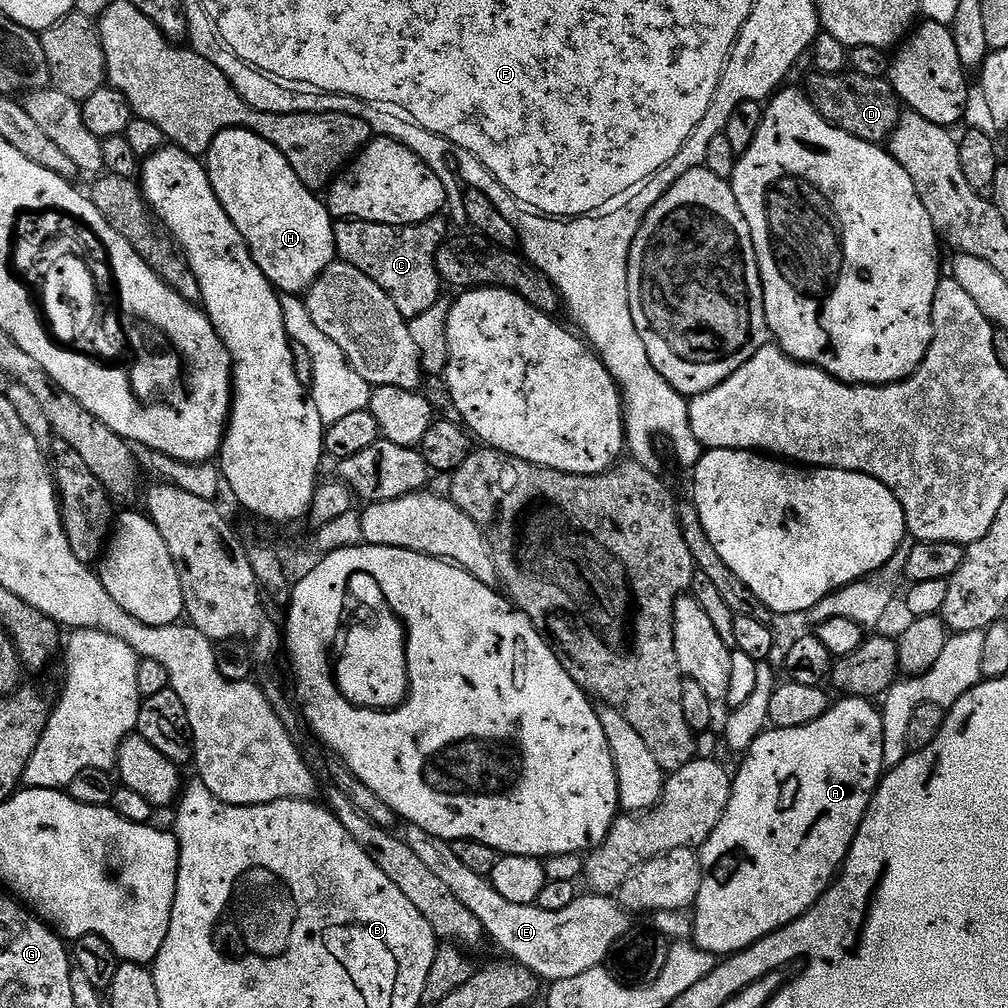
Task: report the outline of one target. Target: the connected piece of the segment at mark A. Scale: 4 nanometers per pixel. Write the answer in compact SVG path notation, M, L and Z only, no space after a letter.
M844 696L840 701L836 700L828 712L822 714L809 725L798 726L796 729L782 729L769 727L763 731L757 740L748 749L740 769L732 776L732 793L730 802L710 838L701 844L698 849L700 865L702 866L702 886L696 895L694 905L694 943L697 948L708 952L717 958L735 956L737 952L745 952L751 944L758 943L771 932L777 932L790 922L802 918L806 910L810 910L822 898L824 891L837 879L838 873L843 869L844 860L848 857L848 851L852 848L854 838L860 829L860 823L864 821L866 810L872 801L872 795L886 771L884 764L884 713L876 708L871 699L863 696Z

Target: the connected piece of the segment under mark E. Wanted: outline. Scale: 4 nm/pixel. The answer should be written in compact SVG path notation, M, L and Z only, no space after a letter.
M409 827L407 831L408 833L403 833L402 839L408 843L410 850L414 850L414 854L418 854L418 858L422 858L423 864L445 886L450 886L454 898L458 898L458 902L462 902L462 906L466 906L466 910L470 910L470 914L474 914L474 918L478 918L478 922L482 922L485 935L490 940L492 938L510 955L507 957L510 957L515 963L526 966L541 981L553 984L566 978L578 977L580 974L586 973L587 970L601 967L609 959L617 941L629 935L628 919L630 919L630 913L627 908L620 904L619 899L612 896L597 896L595 894L584 896L584 894L580 894L577 895L574 902L570 902L570 906L566 906L566 910L542 910L537 908L535 904L510 902L506 898L502 898L502 894L498 894L498 890L492 885L489 877L474 874L454 854L449 841L426 834L426 830L421 828Z

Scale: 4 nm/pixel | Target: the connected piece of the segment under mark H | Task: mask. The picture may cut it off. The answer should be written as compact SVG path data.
M227 128L210 146L206 157L206 167L210 186L214 186L214 194L226 210L230 222L242 234L248 243L254 262L266 274L266 278L277 290L284 294L304 294L311 288L312 283L327 270L337 259L336 239L334 238L334 223L328 212L328 205L320 200L313 189L307 188L298 178L294 166L266 138L254 134L248 128Z

